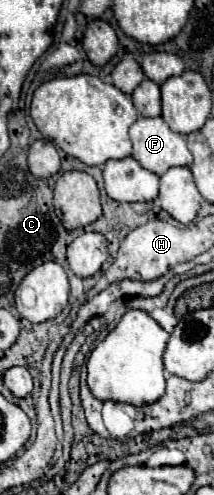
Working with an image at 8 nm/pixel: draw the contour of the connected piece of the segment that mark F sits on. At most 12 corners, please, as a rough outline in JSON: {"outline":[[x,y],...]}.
{"outline":[[139,118],[133,158],[161,176],[191,166],[187,136],[163,118]]}

